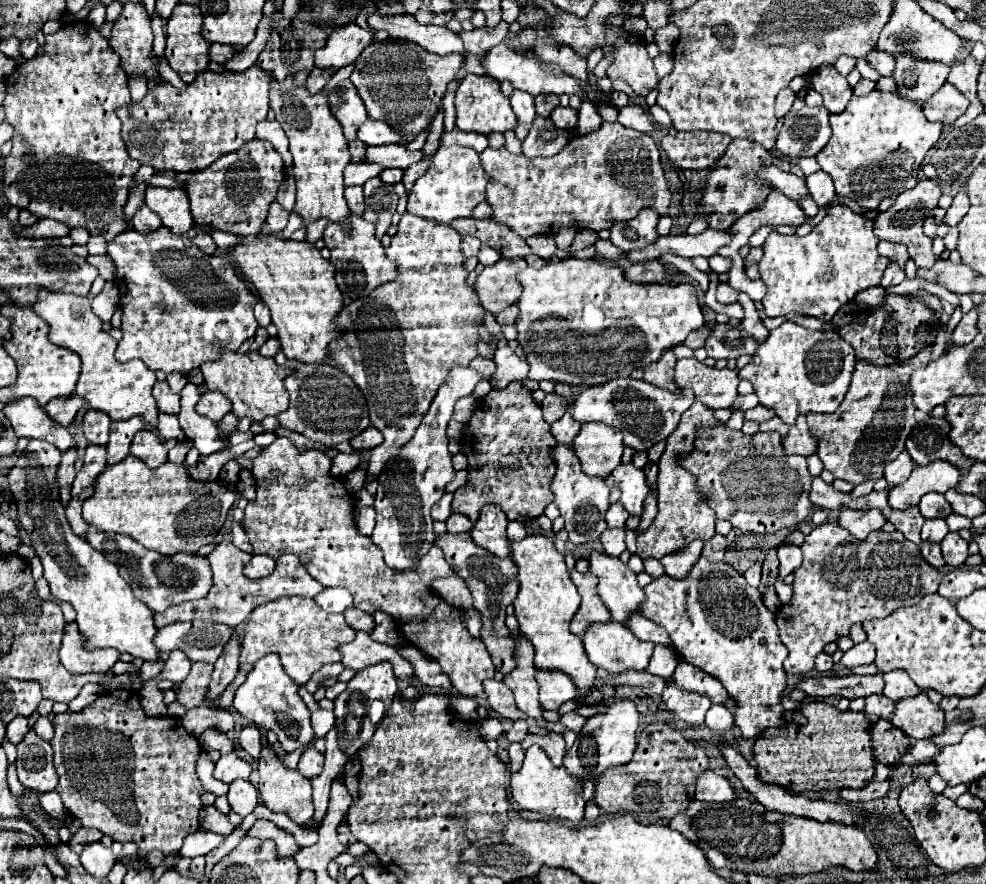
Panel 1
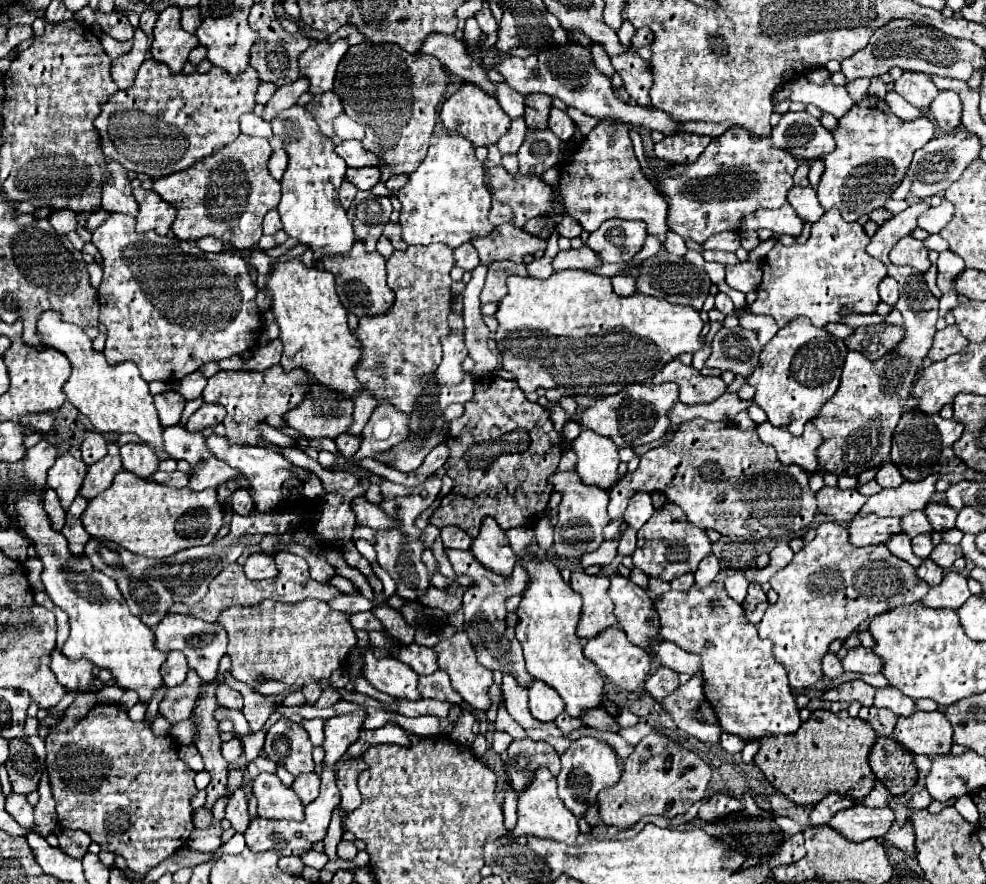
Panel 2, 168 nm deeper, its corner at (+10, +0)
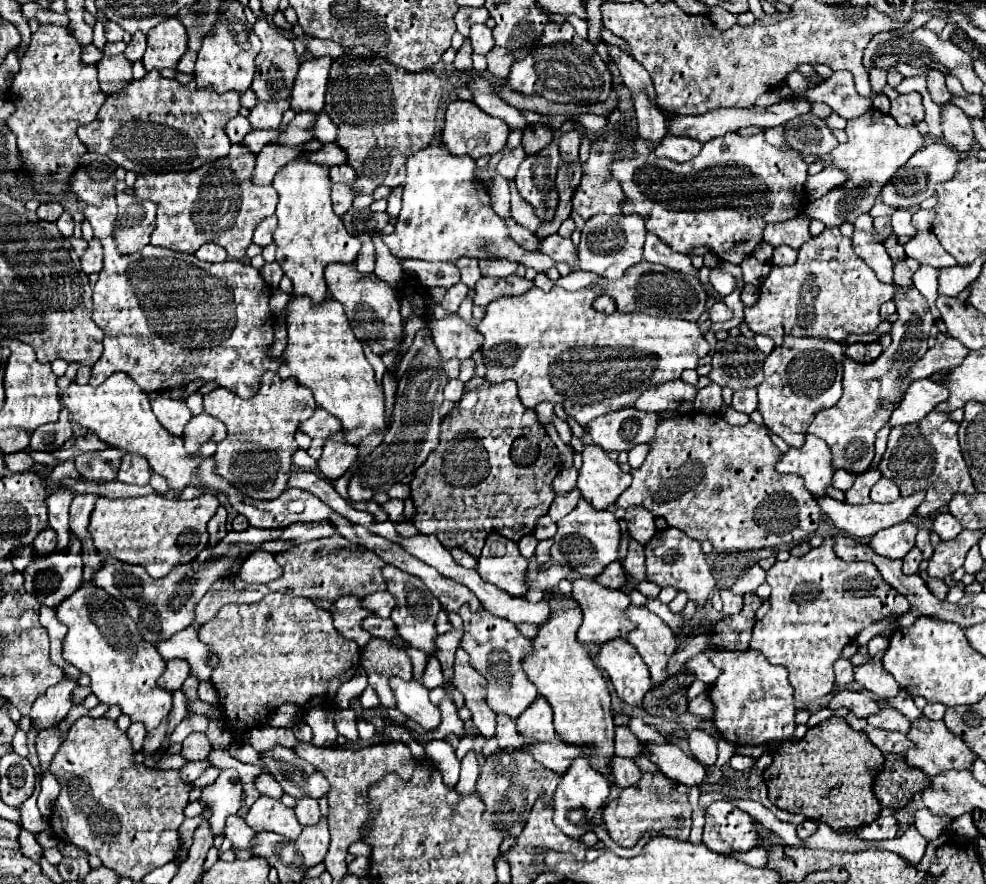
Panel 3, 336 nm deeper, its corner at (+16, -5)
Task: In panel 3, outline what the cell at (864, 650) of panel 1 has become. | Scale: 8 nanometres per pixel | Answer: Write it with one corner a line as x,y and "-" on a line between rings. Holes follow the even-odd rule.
874,658
874,662
870,662
870,664
856,666
854,678
866,690
876,694
876,702
886,702
886,700
898,696
898,692
900,692
900,686
894,682
892,674
888,674
884,670
884,666
880,664
880,658

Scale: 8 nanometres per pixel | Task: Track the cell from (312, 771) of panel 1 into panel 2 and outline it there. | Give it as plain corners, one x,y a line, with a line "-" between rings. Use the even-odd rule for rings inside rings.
302,773
302,777
296,777
292,783
292,789
298,793
304,805
314,801
314,797
318,795
318,787
320,787
320,777
316,773

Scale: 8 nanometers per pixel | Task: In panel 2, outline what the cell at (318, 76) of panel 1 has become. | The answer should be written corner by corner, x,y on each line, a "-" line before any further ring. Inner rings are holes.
300,77
298,81
294,81
294,83
290,83
290,85
278,87
276,93
272,95
272,99
266,103
266,111
264,111
262,117
264,117
266,121
270,121
278,111
292,107
292,105
296,103
296,99
298,99
304,91
308,91
308,81
306,81
306,77

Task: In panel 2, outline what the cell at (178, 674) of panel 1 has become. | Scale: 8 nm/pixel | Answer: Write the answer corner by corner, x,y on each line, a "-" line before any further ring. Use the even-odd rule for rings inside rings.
170,651
166,663
162,665
162,679
164,679
164,685
166,685
166,687
180,685
180,683
186,679
186,673
188,673
188,663
186,663
184,653

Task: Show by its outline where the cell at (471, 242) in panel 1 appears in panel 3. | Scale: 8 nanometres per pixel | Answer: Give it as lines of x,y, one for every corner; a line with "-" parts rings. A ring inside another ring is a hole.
460,258
460,260
456,262
456,266
458,266
460,274
462,274
462,282
472,290
472,288
476,286
478,278
482,276
482,274
480,274
480,268
478,268
478,262
476,262
474,258

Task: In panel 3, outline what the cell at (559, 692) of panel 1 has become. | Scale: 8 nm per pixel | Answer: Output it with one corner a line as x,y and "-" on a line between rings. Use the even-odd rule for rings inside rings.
538,698
518,720
516,720
518,734
524,736
522,750
530,746
530,742
550,742
556,732
552,726
552,708
544,698

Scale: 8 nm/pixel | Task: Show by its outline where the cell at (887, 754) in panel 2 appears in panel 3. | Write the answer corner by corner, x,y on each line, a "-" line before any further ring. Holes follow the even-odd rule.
888,754
882,772
874,780
874,794
882,806
898,810
928,786
930,778
922,770
910,768
900,754

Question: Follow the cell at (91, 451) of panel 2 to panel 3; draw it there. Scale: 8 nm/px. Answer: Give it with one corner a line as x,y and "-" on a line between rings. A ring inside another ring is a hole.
106,448
102,452
88,452
76,456
76,470
82,478
94,482
114,482
124,452
118,448

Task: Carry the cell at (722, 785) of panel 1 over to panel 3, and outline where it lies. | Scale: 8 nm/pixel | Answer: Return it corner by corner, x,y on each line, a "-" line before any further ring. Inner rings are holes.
714,802
706,808
702,842
716,854
748,852
760,844
760,832
750,814
732,802

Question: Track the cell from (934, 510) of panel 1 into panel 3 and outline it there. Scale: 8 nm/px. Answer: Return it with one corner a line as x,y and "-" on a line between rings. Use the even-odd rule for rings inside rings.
950,512
938,514
938,516
934,518
934,532
938,532
942,540
956,538
962,530
964,530
964,528
960,526
960,522
958,522

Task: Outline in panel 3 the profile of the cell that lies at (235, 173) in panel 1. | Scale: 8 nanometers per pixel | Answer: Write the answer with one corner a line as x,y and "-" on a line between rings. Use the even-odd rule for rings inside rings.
232,144
230,154
226,158
220,158
216,162
210,162
208,166
200,166
200,170
192,172
160,172
160,174
138,174
134,182
134,194
142,200
152,200
158,206
158,224
152,232
152,246
170,248
174,252
182,254
194,254
198,246
206,242
220,244
226,248
226,252
232,258
244,258
246,248
252,244
252,232
258,226
260,220
274,214
278,204
278,194
270,186
256,186
252,182
252,170
254,170
254,154
250,154
242,144

